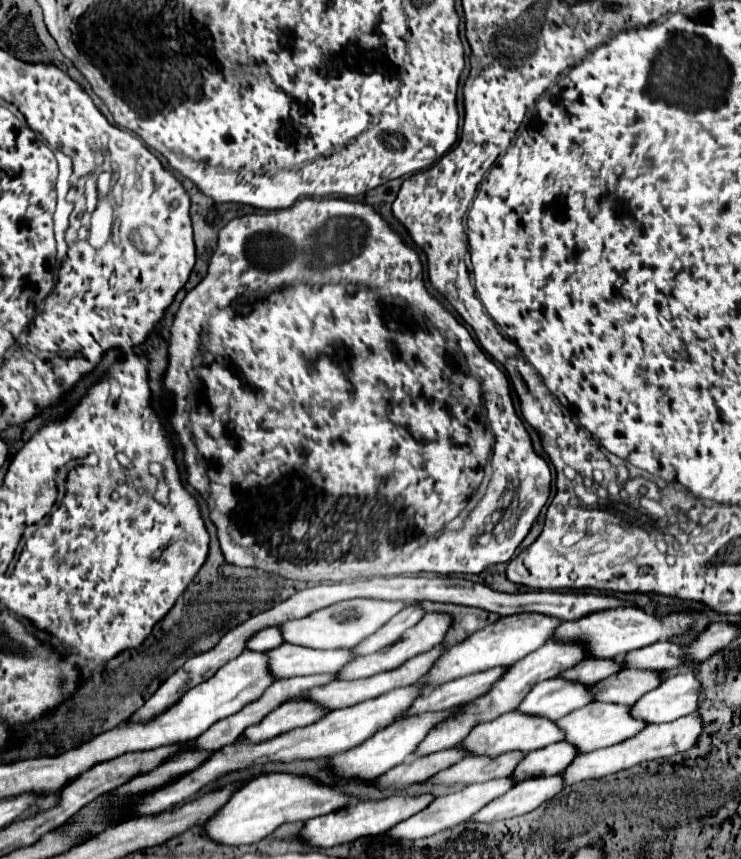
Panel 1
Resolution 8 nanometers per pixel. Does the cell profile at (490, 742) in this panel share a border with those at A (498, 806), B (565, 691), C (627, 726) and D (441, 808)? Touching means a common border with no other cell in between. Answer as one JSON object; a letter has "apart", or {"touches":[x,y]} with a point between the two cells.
{"A":"apart","B":{"touches":[536,714]},"C":{"touches":[561,728]},"D":"apart"}

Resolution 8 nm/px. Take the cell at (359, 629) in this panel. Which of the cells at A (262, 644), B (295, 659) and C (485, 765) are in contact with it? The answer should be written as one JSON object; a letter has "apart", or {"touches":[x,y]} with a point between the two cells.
{"A":{"touches":[281,633]},"B":{"touches":[318,648]},"C":"apart"}

